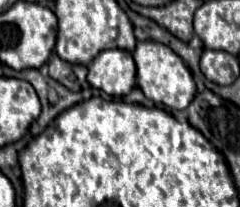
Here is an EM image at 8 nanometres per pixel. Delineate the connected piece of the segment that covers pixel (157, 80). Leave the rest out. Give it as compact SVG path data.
M141 41L141 43L137 43L137 47L133 51L133 59L137 65L137 85L145 93L147 99L167 105L171 109L187 109L187 105L193 101L193 97L197 93L197 87L195 87L195 81L187 69L187 65L173 49L169 49L163 43Z

